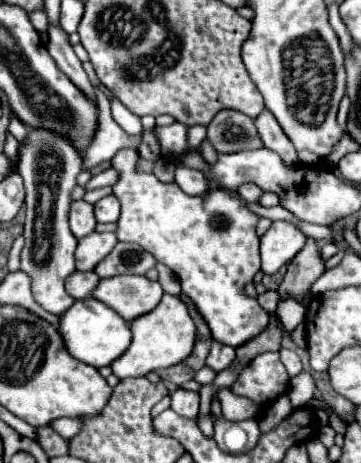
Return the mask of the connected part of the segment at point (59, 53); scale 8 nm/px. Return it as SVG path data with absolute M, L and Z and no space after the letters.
M49 25L49 43L47 43L47 51L51 53L51 57L55 59L55 63L59 65L59 69L73 81L73 85L77 89L81 89L89 99L97 99L95 89L85 73L85 69L81 67L81 61L77 59L77 55L73 53L73 47L69 43L69 37L65 31L61 31L59 27L51 27Z

